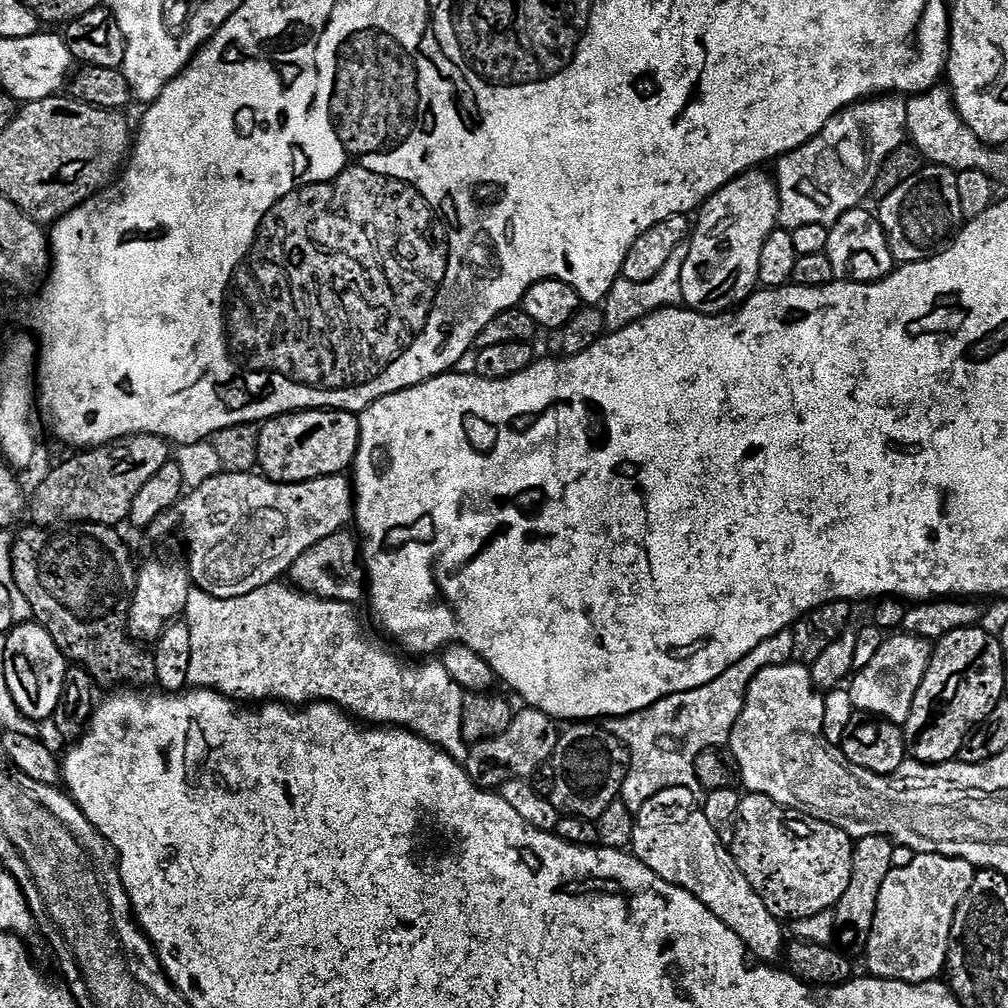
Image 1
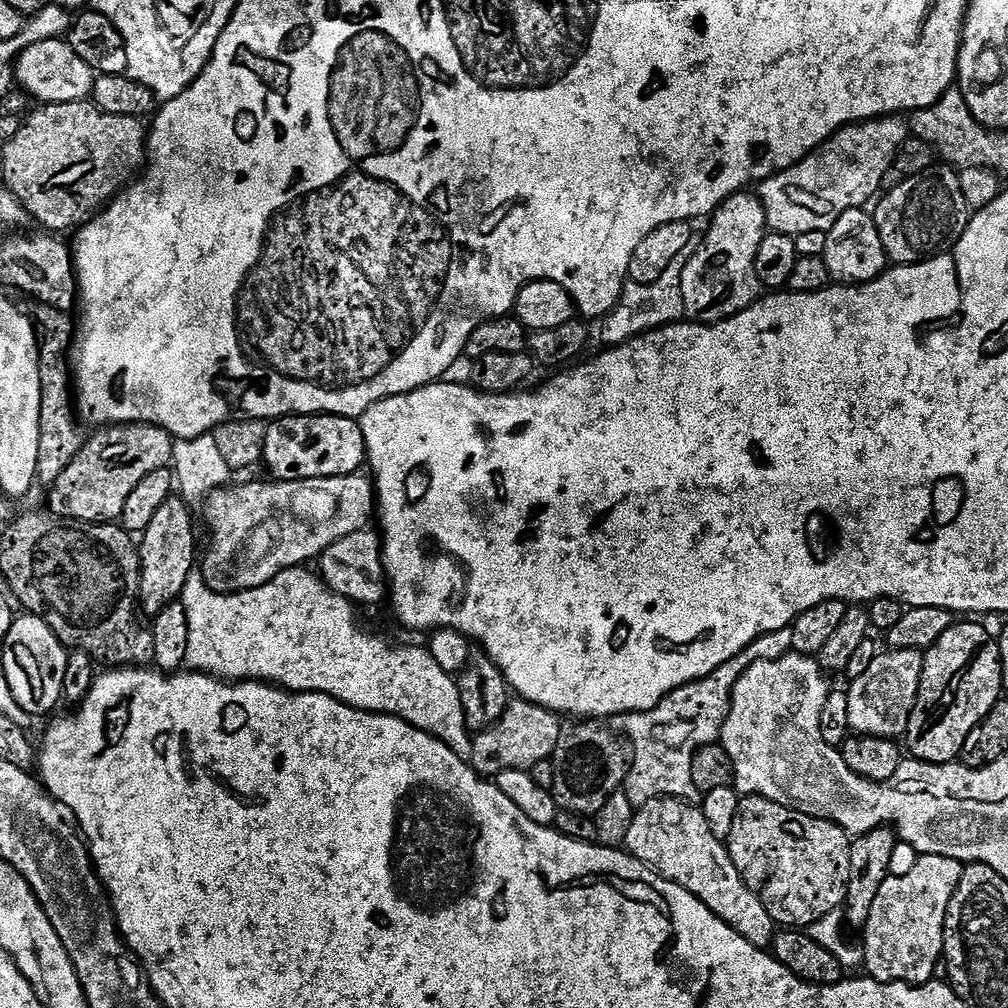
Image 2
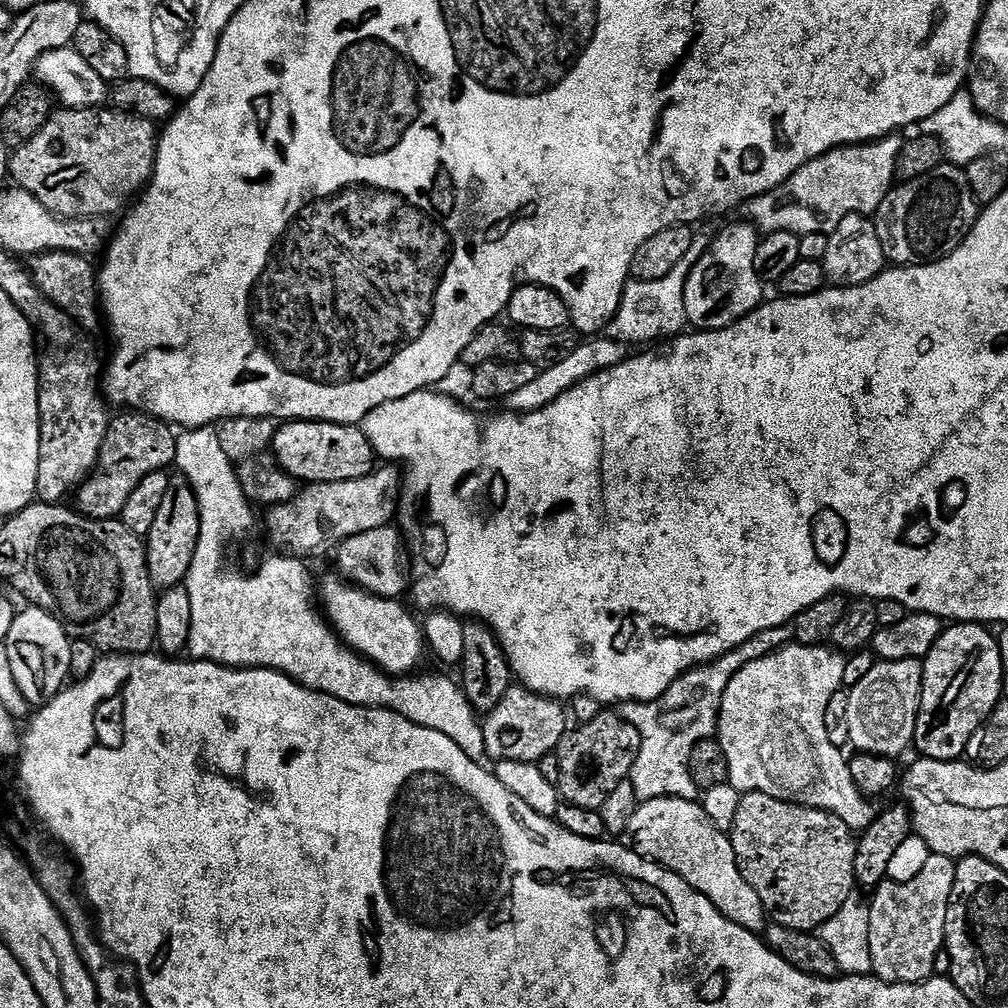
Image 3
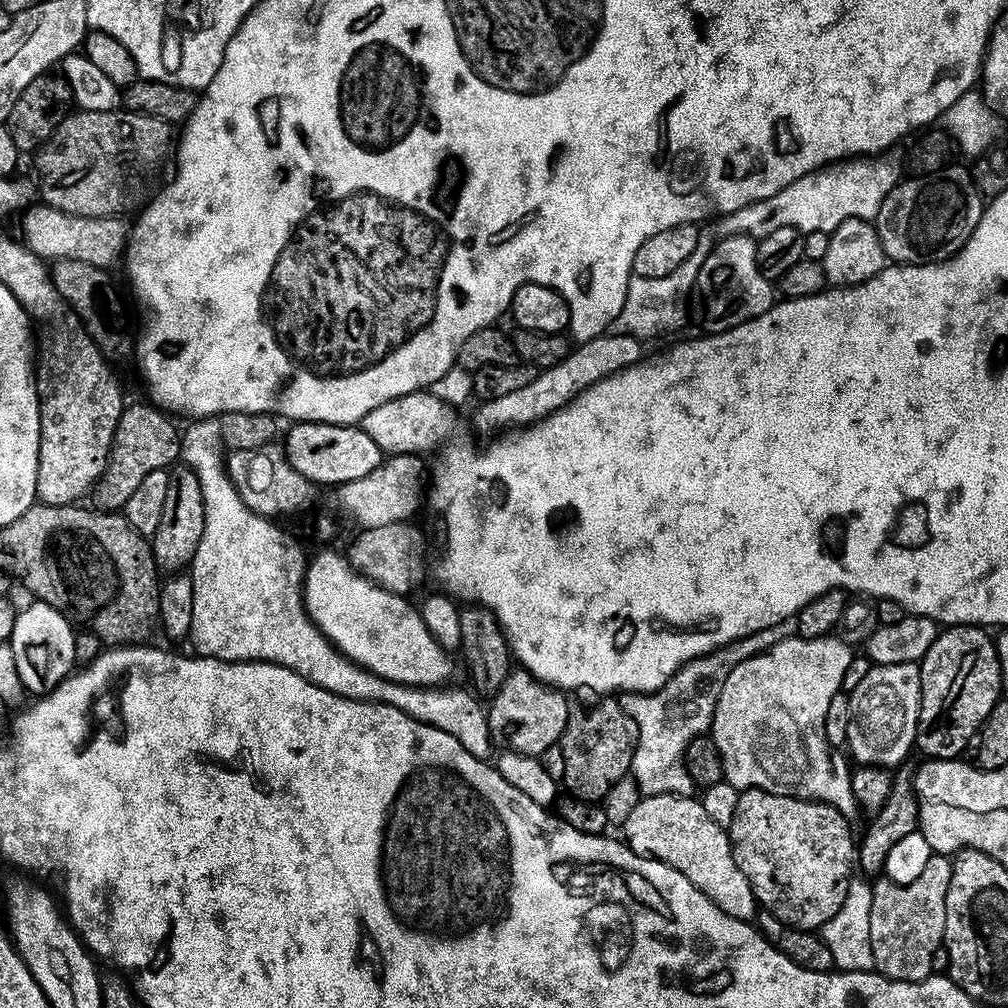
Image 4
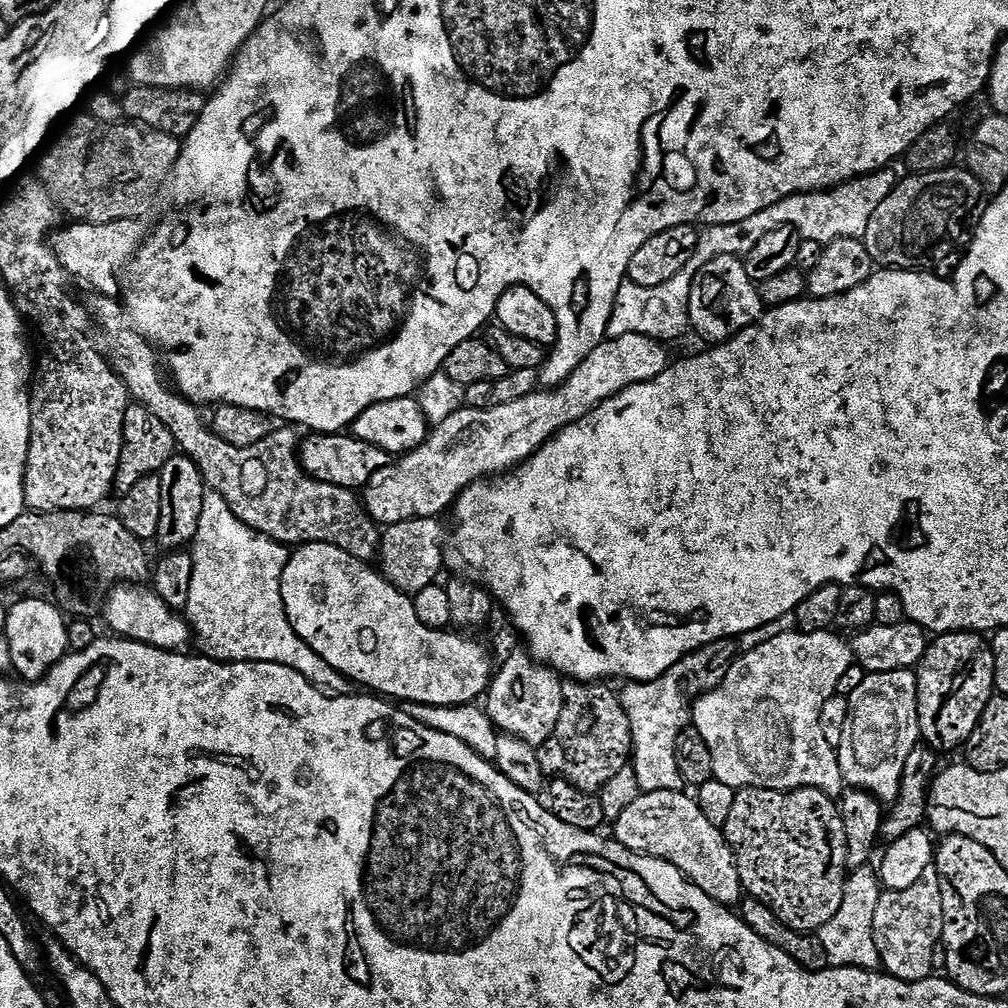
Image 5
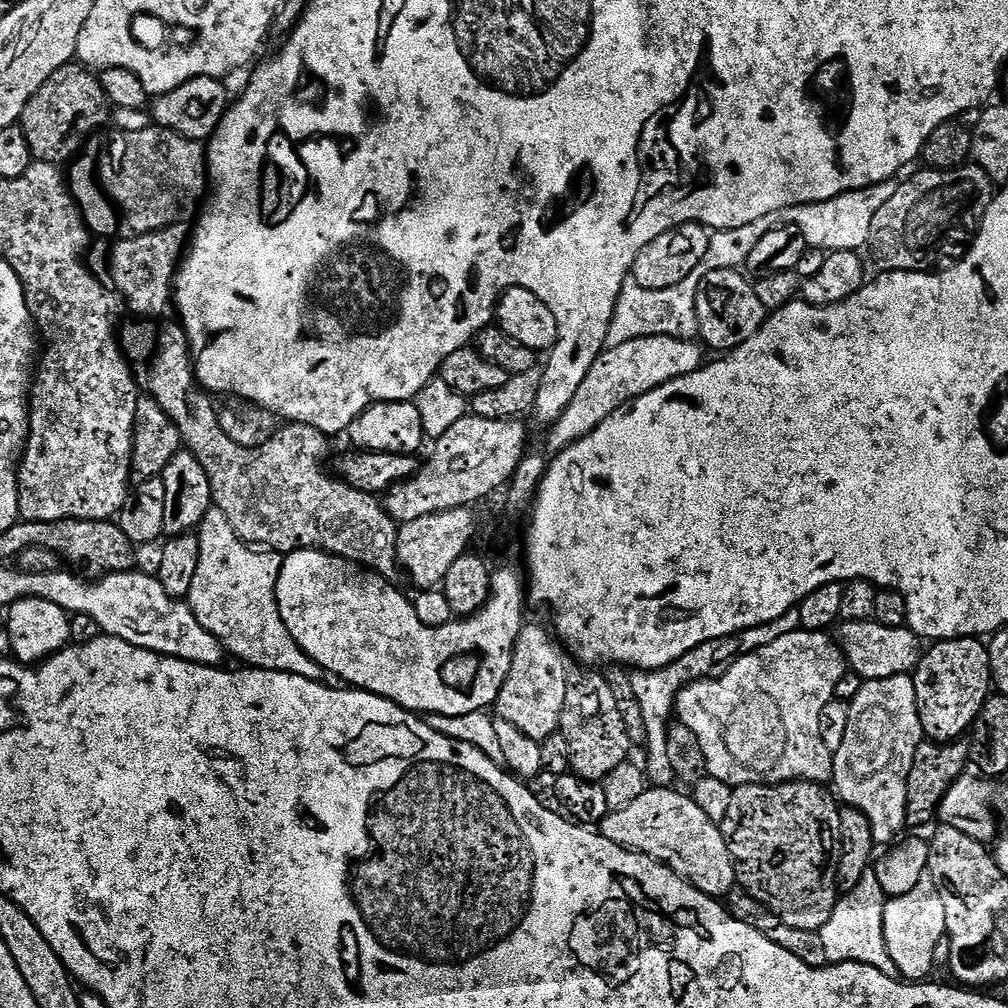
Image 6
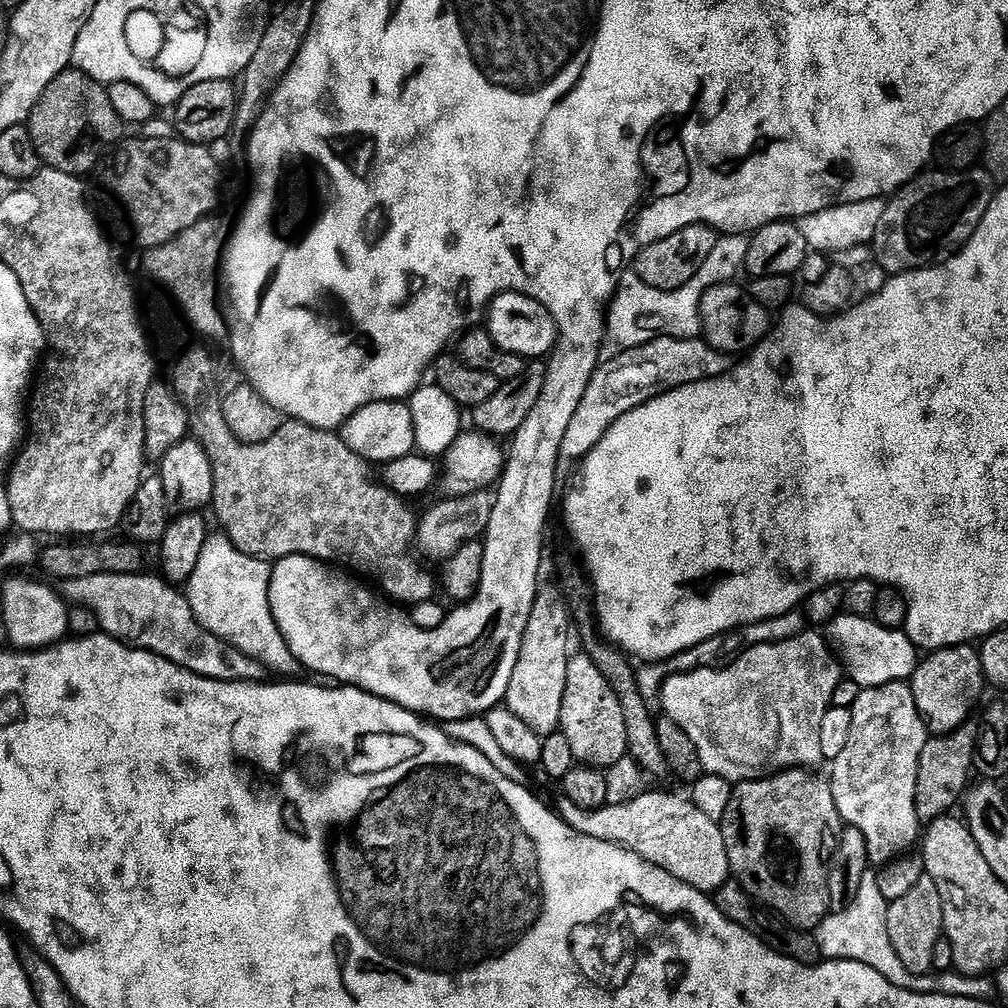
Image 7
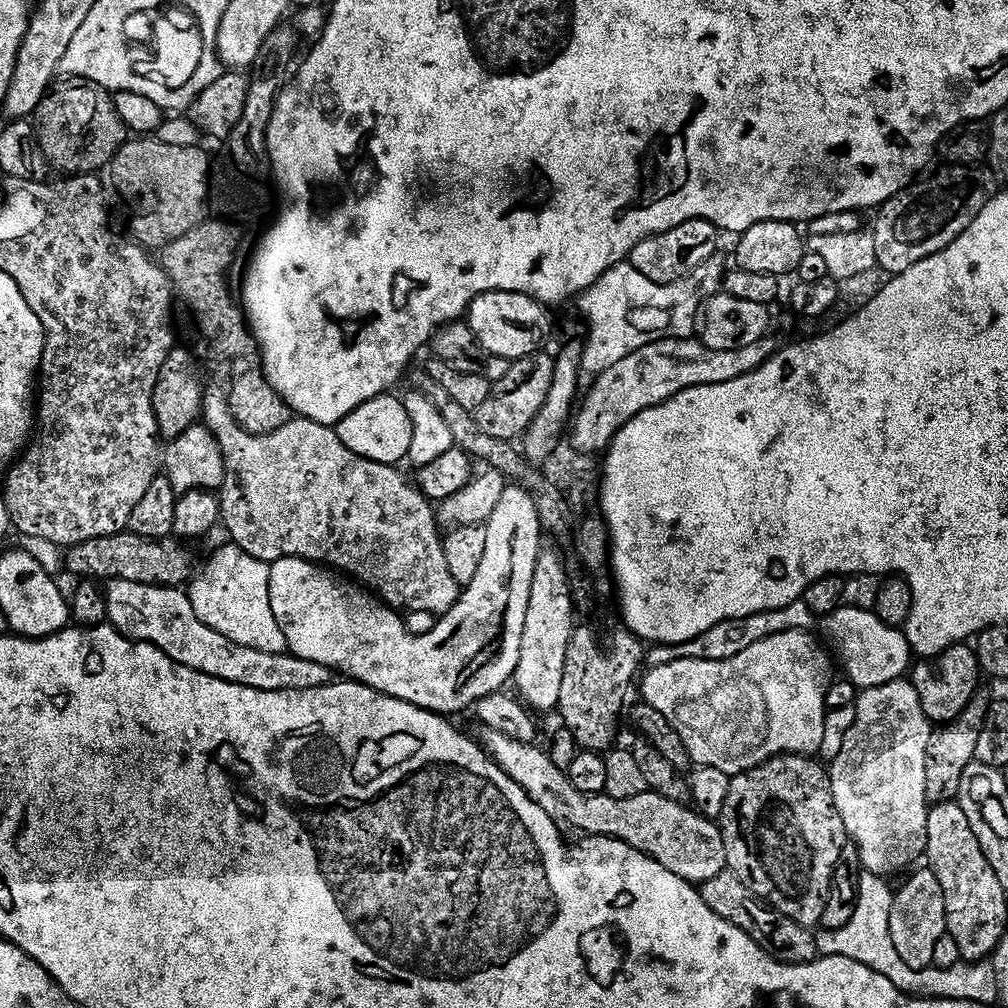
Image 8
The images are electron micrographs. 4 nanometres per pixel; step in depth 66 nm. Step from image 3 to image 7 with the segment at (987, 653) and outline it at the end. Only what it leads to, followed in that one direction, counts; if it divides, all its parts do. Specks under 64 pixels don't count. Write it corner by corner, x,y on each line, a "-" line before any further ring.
956,644
954,647
935,649
925,661
917,665
915,674
910,681
912,693
915,696
915,704
918,706
920,717
924,720
931,735
944,736
952,733
967,721
983,690
986,688
984,670
981,664
979,649
975,645

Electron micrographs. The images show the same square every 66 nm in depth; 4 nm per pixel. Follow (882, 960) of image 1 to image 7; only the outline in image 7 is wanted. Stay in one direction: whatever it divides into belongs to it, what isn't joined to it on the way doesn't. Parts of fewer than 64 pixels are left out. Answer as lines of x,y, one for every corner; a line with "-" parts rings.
923,875
908,894
891,901
888,918
890,941
902,964
916,976
931,973
932,963
936,960
936,947
942,944
944,936
944,903
932,877

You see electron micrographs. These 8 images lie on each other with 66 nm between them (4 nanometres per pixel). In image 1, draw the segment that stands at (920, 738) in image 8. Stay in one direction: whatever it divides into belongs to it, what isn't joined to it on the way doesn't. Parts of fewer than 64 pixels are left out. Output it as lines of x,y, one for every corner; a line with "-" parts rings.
889,635
870,664
851,677
850,691
855,711
860,714
868,712
864,714
903,726
910,718
915,695
931,665
933,645
933,641
924,640
920,636

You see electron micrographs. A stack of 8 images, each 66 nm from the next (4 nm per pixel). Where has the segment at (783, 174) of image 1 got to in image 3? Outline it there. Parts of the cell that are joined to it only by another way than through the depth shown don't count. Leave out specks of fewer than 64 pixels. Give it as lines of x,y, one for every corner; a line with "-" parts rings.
893,134
867,146
849,146
811,160
790,179
750,201
751,223
761,233
794,232
797,236
831,233
848,216
871,217
882,206
896,180
896,163
904,140

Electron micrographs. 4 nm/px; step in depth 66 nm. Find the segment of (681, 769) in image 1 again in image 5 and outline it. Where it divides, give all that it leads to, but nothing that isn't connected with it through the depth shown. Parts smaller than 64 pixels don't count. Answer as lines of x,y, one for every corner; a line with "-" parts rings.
795,615
783,616
758,630
726,640
716,640
684,656
666,674
656,680
628,682
619,689
620,704
630,718
632,727
632,751
638,784
645,792
679,792
685,787
678,770
676,747
680,737
692,724
692,706
700,696
713,692
726,678
730,666
739,656
762,646
770,638
778,638
787,632
797,631

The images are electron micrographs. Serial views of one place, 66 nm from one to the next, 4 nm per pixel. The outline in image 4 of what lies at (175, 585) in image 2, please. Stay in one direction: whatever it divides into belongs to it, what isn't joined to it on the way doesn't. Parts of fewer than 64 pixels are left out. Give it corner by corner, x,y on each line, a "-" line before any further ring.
173,467
168,477
170,490
166,493
166,506
162,509
162,523
150,543
161,573
180,574
191,565
198,554
198,546
202,546
202,534
206,534
206,502
202,498
202,482
191,468

